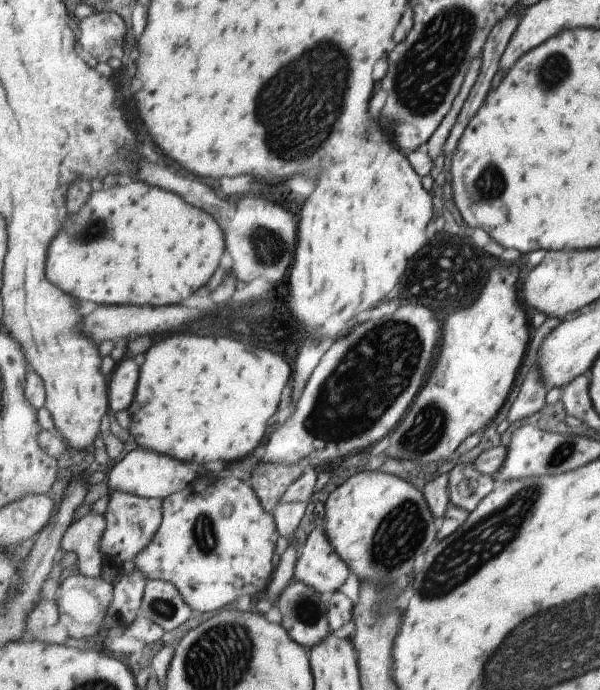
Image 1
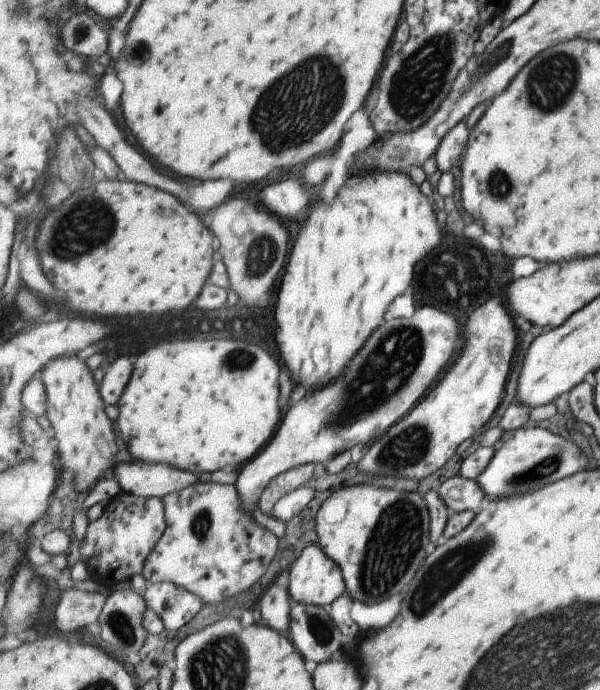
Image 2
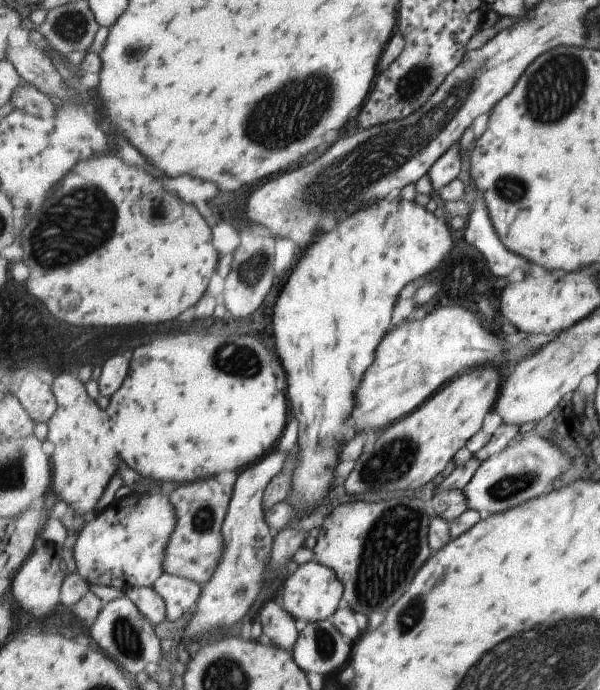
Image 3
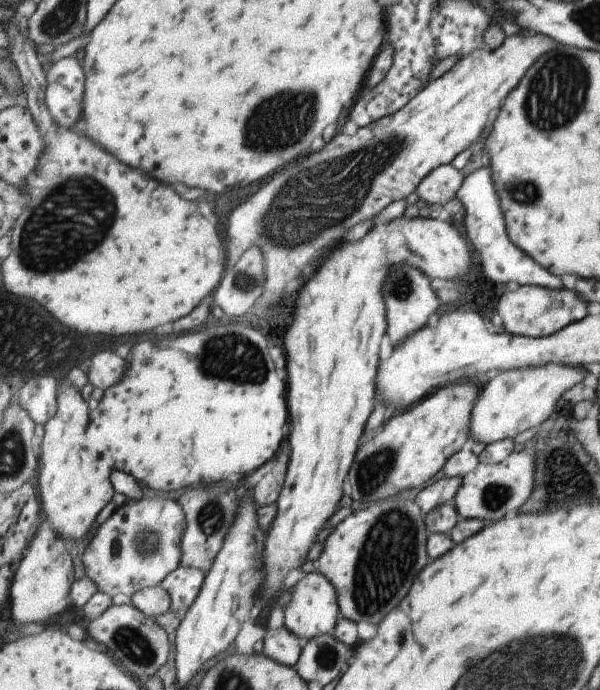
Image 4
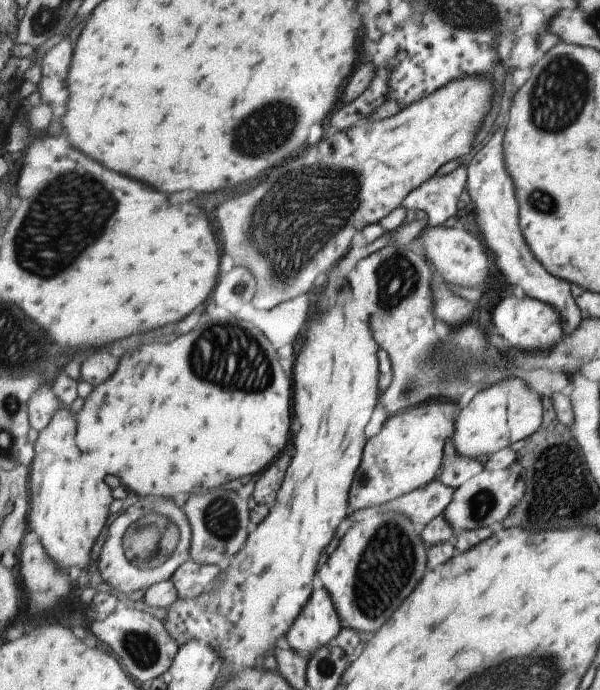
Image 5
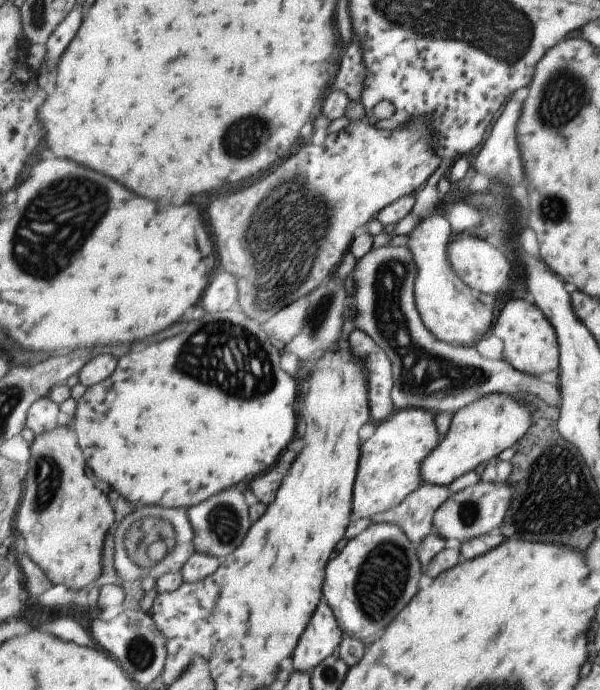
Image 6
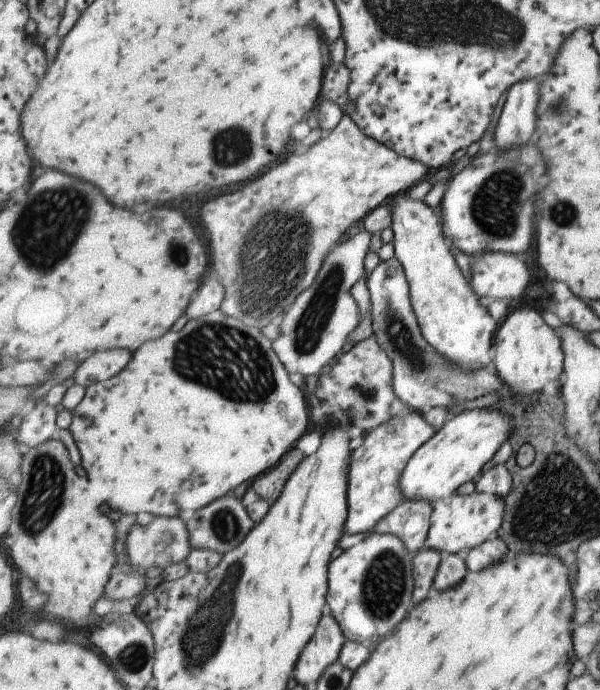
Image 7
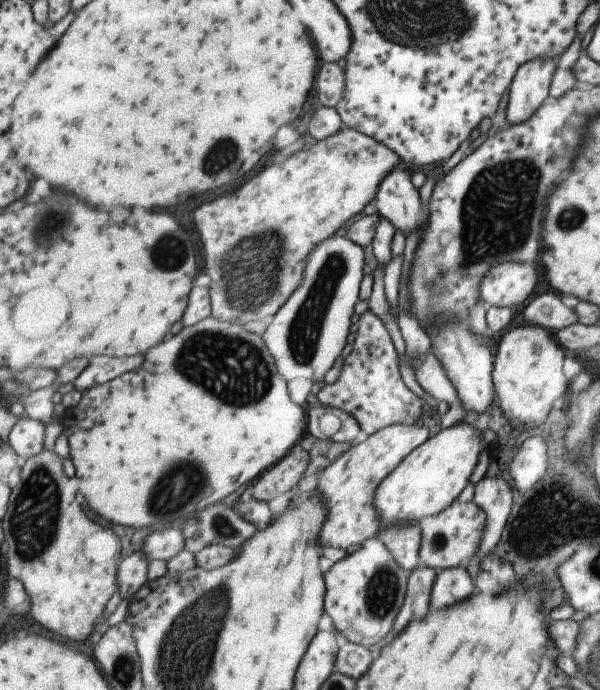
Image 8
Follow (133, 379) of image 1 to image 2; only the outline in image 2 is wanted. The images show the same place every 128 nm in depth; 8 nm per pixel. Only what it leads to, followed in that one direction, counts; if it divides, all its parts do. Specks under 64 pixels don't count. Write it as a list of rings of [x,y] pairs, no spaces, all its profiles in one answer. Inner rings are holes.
[[[121,356],[117,358],[109,370],[107,370],[107,376],[104,376],[100,385],[101,394],[105,404],[117,404],[121,394],[125,392],[125,386],[129,384],[131,380],[131,372],[133,372],[133,360],[127,358],[127,356]]]

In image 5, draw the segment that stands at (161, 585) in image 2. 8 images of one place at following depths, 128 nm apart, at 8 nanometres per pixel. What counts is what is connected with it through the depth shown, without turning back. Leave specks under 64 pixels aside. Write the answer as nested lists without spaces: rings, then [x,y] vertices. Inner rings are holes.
[[[193,559],[184,562],[173,575],[179,600],[191,600],[210,592],[222,570],[217,565],[199,564]]]

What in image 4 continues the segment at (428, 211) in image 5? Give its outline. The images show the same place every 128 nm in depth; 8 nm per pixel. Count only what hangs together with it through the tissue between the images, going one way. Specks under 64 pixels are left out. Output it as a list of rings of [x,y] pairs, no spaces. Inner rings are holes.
[[[450,163],[441,165],[423,179],[416,192],[426,204],[440,208],[456,198],[465,178],[461,169],[455,169]]]

